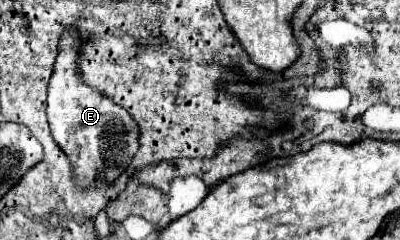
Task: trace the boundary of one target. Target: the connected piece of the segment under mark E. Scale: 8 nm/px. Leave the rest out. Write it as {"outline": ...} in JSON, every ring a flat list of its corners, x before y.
{"outline":[[69,28,59,44,59,56,55,62,53,76,49,80,49,96,47,96,47,120,51,128,53,140,67,152,73,174,81,186,93,182,97,172,105,174,111,182,115,180,131,162,137,150,137,126,131,122,131,116,125,114,121,106,103,98,97,90,85,86,79,78,79,68,75,64,79,52,79,36,73,28]]}

